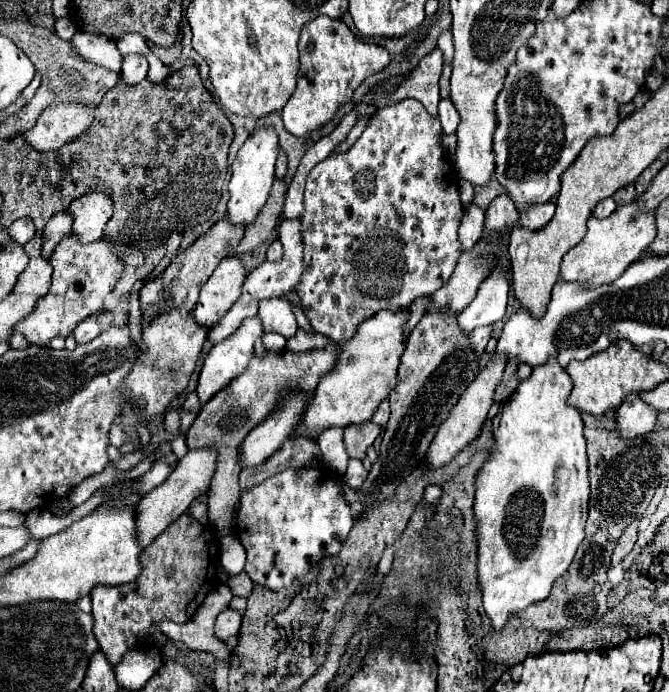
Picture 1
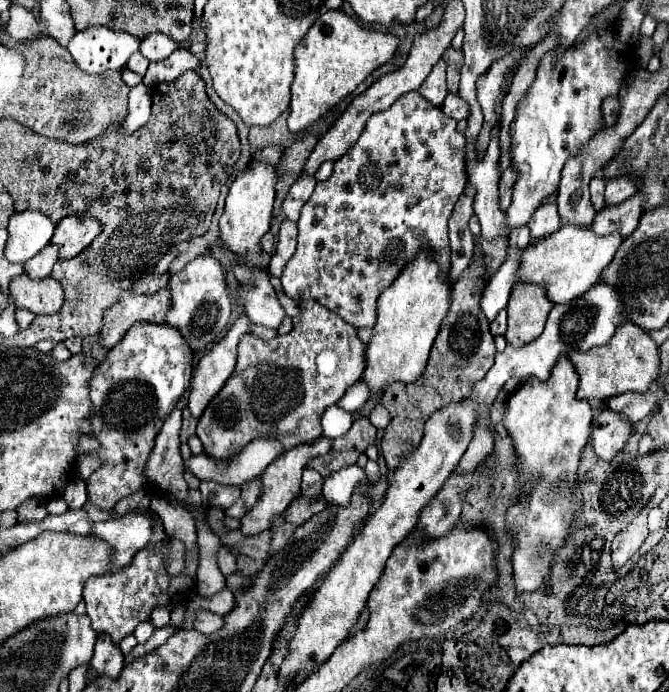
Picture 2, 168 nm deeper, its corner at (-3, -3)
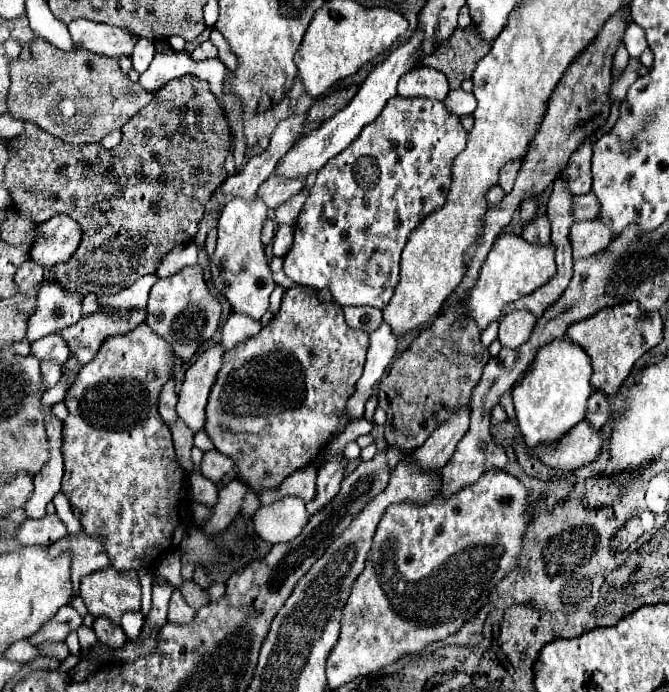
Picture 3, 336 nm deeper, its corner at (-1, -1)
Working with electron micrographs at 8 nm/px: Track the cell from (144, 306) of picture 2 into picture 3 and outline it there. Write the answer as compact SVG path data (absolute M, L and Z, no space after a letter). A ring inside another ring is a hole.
M140 308L130 312L130 320L118 320L106 312L90 314L68 328L62 328L60 336L66 340L72 356L76 356L80 364L88 364L108 336L126 334L128 330L134 330L138 324L142 324L144 318L146 310Z

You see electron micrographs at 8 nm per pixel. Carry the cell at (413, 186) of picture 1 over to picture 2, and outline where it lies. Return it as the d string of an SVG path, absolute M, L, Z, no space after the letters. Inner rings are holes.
M408 92L402 94L390 110L378 112L374 114L368 122L366 128L362 132L362 136L358 138L358 142L342 156L336 160L334 164L334 172L328 180L318 182L310 200L304 204L300 220L298 220L298 248L296 254L292 256L292 260L286 264L284 274L282 274L282 286L286 296L290 296L296 304L304 302L304 300L314 300L318 304L322 304L324 308L328 308L330 312L338 314L344 322L348 322L350 326L354 326L356 330L360 328L372 328L374 320L376 320L376 302L382 294L382 290L386 290L388 286L394 284L394 280L400 276L400 272L406 268L406 264L410 264L420 252L422 248L430 248L430 252L434 252L442 272L446 268L450 268L450 240L448 240L448 220L452 216L454 204L458 200L458 196L462 194L462 190L466 188L466 172L464 172L464 136L456 130L456 122L448 116L444 116L444 112L440 108L436 108L434 104L430 104L428 100L424 100L418 92Z

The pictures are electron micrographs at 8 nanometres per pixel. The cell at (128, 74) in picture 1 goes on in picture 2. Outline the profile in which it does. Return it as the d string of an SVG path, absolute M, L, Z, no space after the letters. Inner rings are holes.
M136 52L134 56L130 56L130 60L128 60L126 68L128 68L128 70L132 70L132 72L136 72L136 74L140 74L140 76L144 76L144 74L146 74L146 70L148 70L148 60L146 60L140 52Z

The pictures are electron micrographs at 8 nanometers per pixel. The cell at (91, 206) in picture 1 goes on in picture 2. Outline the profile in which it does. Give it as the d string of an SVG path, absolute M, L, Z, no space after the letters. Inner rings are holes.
M78 212L72 216L66 216L58 222L56 232L52 236L52 244L60 246L60 258L74 258L80 252L84 252L94 238L98 238L102 232L100 220L92 218L88 212Z

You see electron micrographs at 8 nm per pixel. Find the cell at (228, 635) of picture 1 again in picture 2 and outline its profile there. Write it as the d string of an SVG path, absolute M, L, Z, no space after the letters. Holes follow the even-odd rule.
M198 612L194 620L194 628L202 634L212 634L224 626L224 618L212 612Z

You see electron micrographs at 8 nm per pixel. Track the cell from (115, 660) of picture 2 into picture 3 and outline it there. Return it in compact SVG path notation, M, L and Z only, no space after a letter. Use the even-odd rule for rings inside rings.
M96 618L94 632L96 632L98 640L104 642L104 644L108 644L108 646L118 648L118 646L124 646L126 644L126 634L124 634L122 626L116 626L108 618Z

